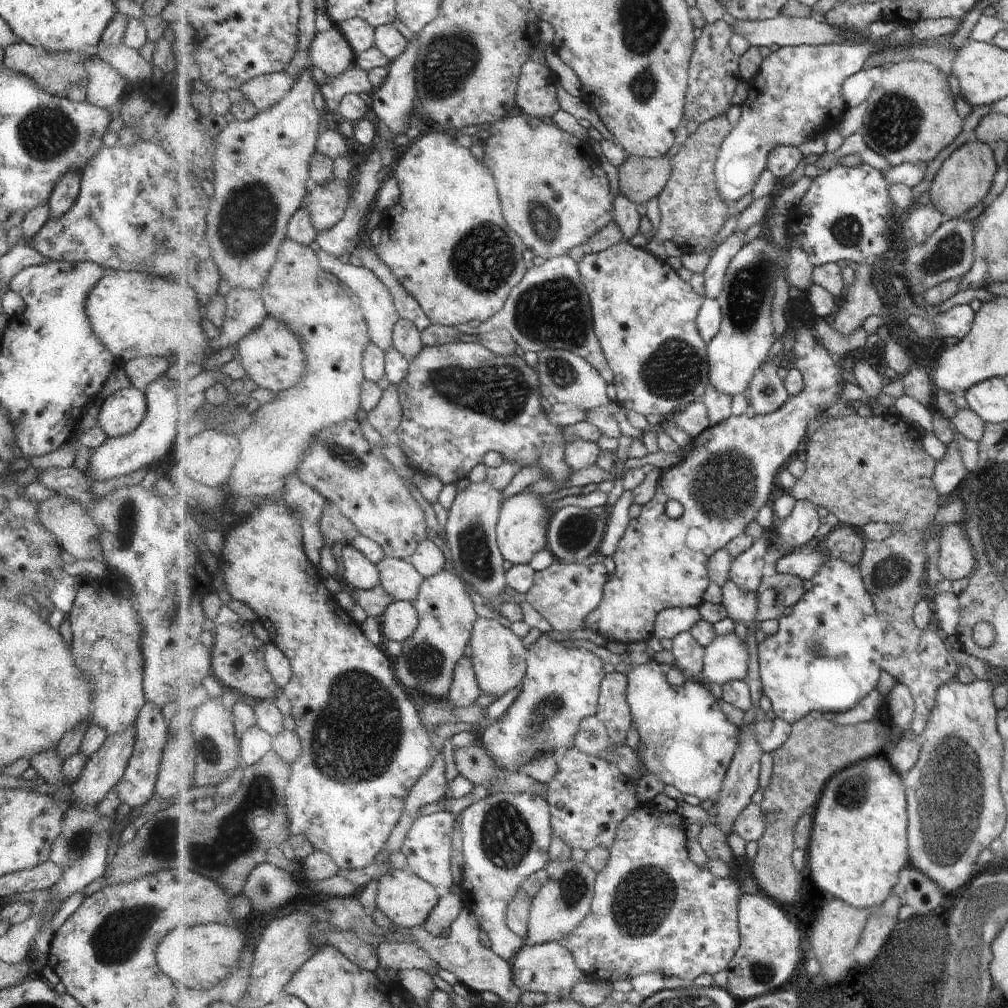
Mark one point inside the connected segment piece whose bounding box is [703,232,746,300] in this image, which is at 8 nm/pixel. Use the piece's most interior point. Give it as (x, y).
(715, 275)

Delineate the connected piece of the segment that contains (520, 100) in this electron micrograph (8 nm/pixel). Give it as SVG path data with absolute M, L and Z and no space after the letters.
M532 57L524 65L516 93L516 107L536 118L551 118L560 108L559 76Z

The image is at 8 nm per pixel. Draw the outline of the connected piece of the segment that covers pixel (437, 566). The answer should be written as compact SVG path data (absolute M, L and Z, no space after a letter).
M427 540L417 546L416 554L408 562L427 579L448 569L448 561L448 554L442 546L436 540Z

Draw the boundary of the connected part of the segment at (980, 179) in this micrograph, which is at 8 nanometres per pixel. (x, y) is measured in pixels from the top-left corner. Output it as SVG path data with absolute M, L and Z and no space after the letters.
M971 139L953 151L938 170L929 188L931 205L950 220L959 218L967 214L973 206L977 206L983 196L988 194L987 190L992 186L991 178L995 175L992 147Z

